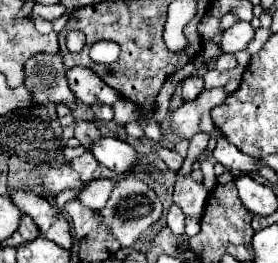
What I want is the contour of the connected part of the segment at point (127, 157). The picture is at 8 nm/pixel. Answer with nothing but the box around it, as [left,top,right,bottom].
[88,135,138,175]

